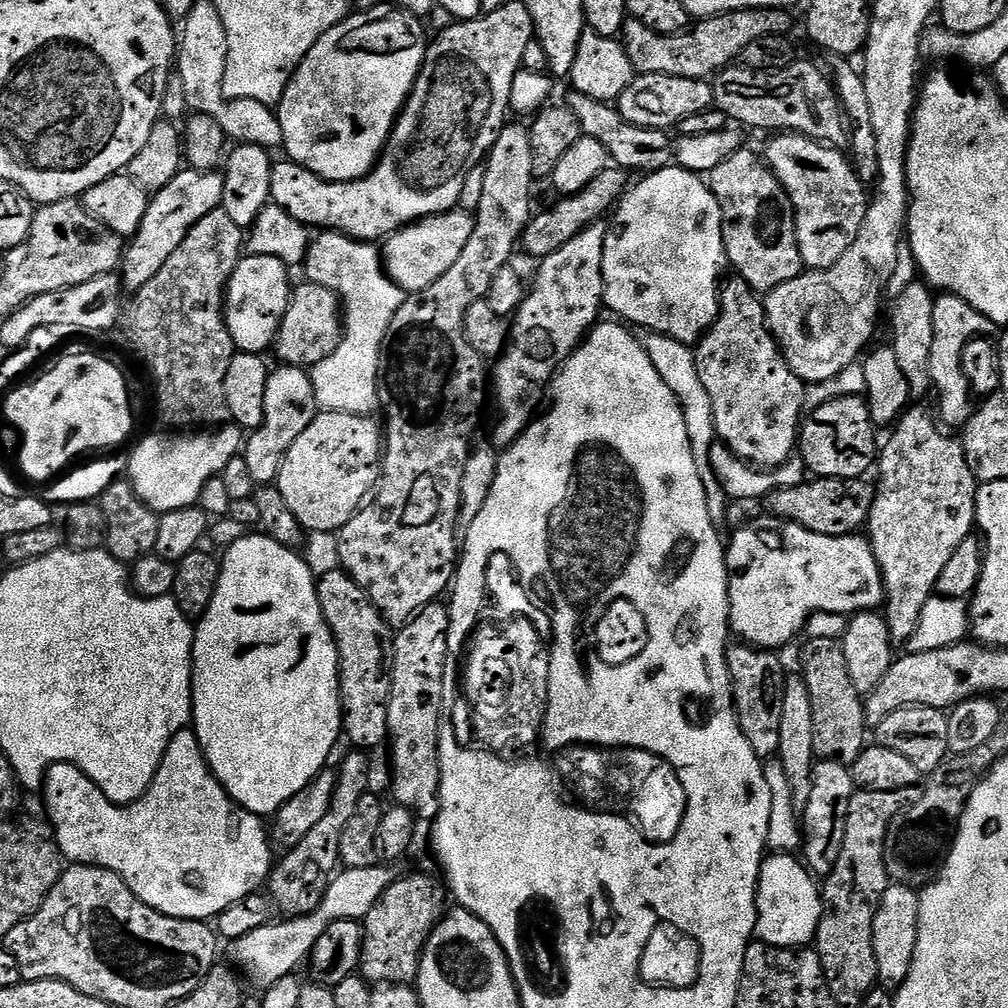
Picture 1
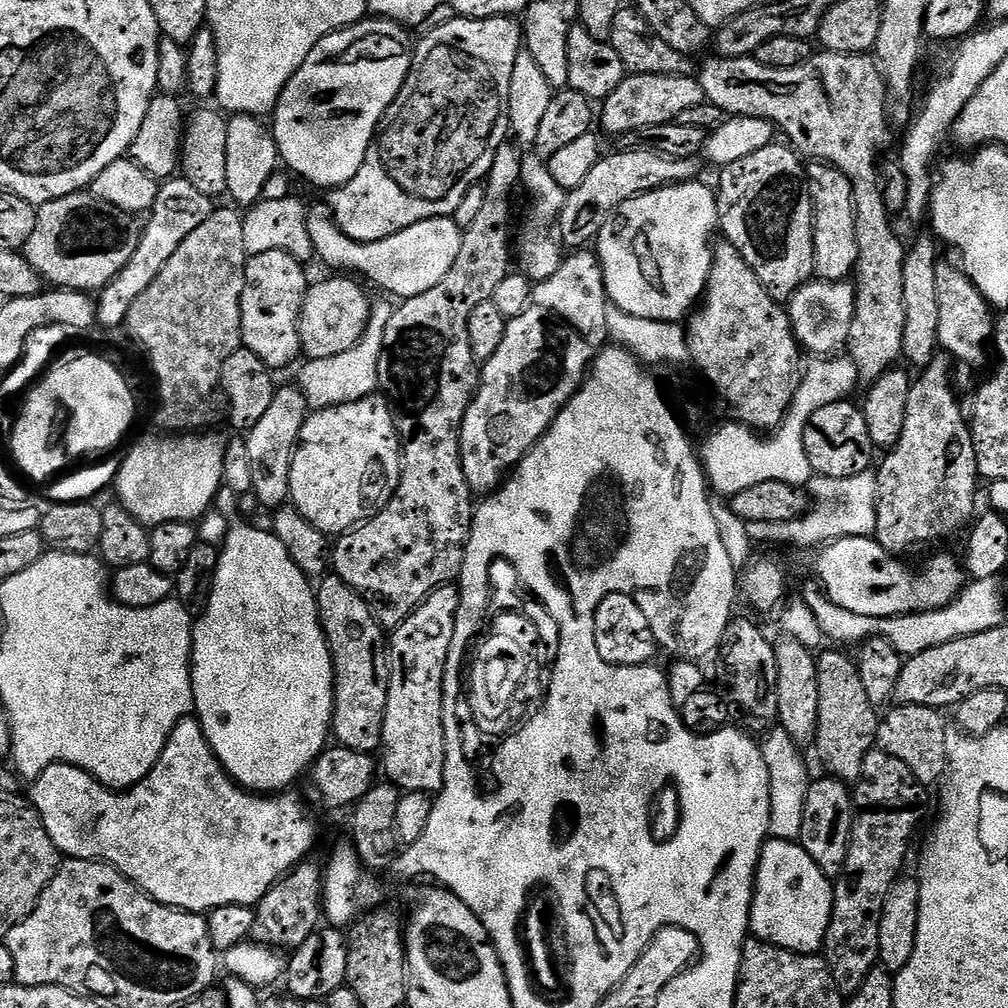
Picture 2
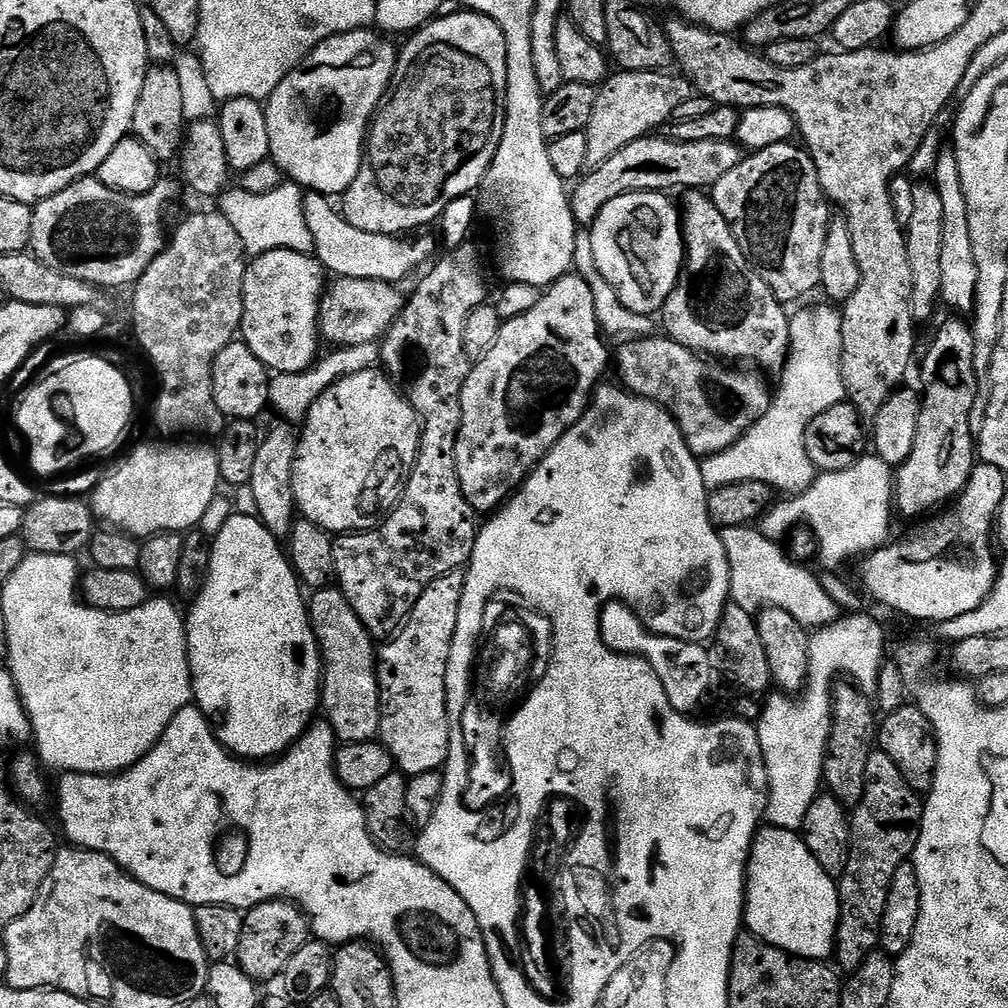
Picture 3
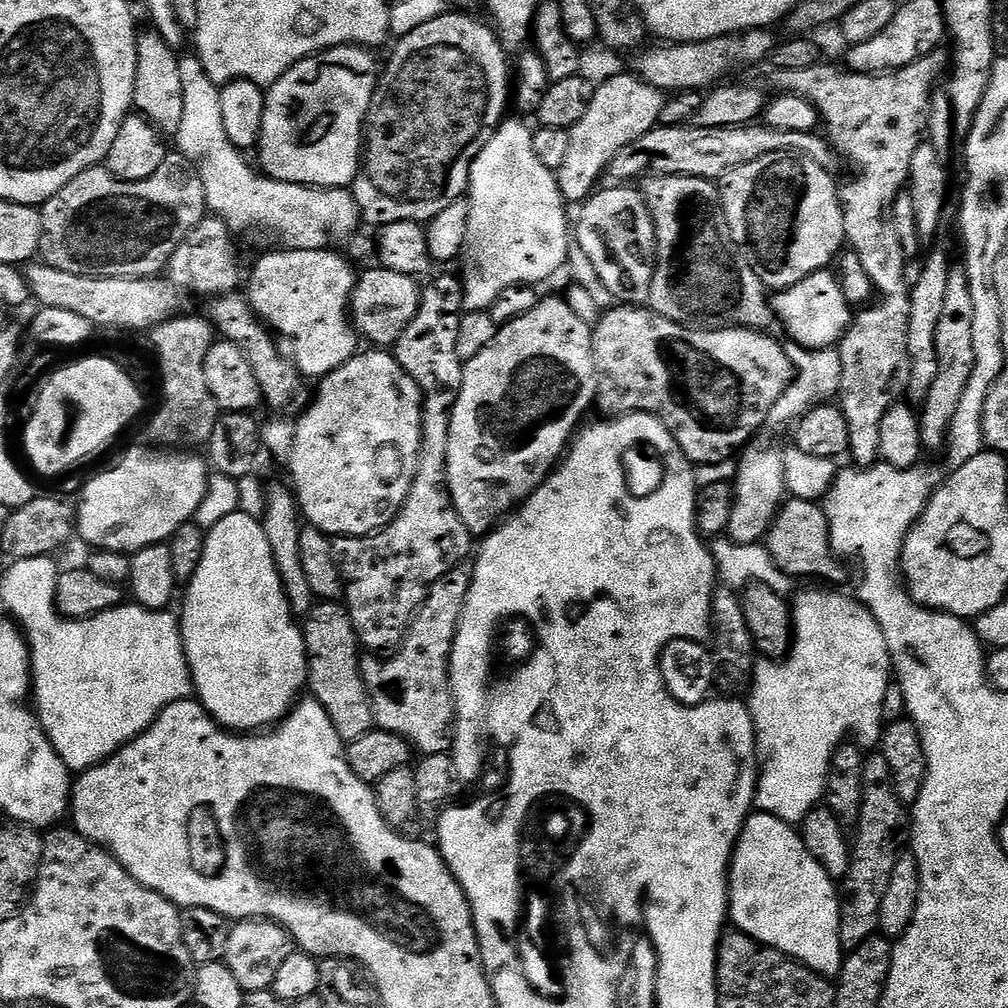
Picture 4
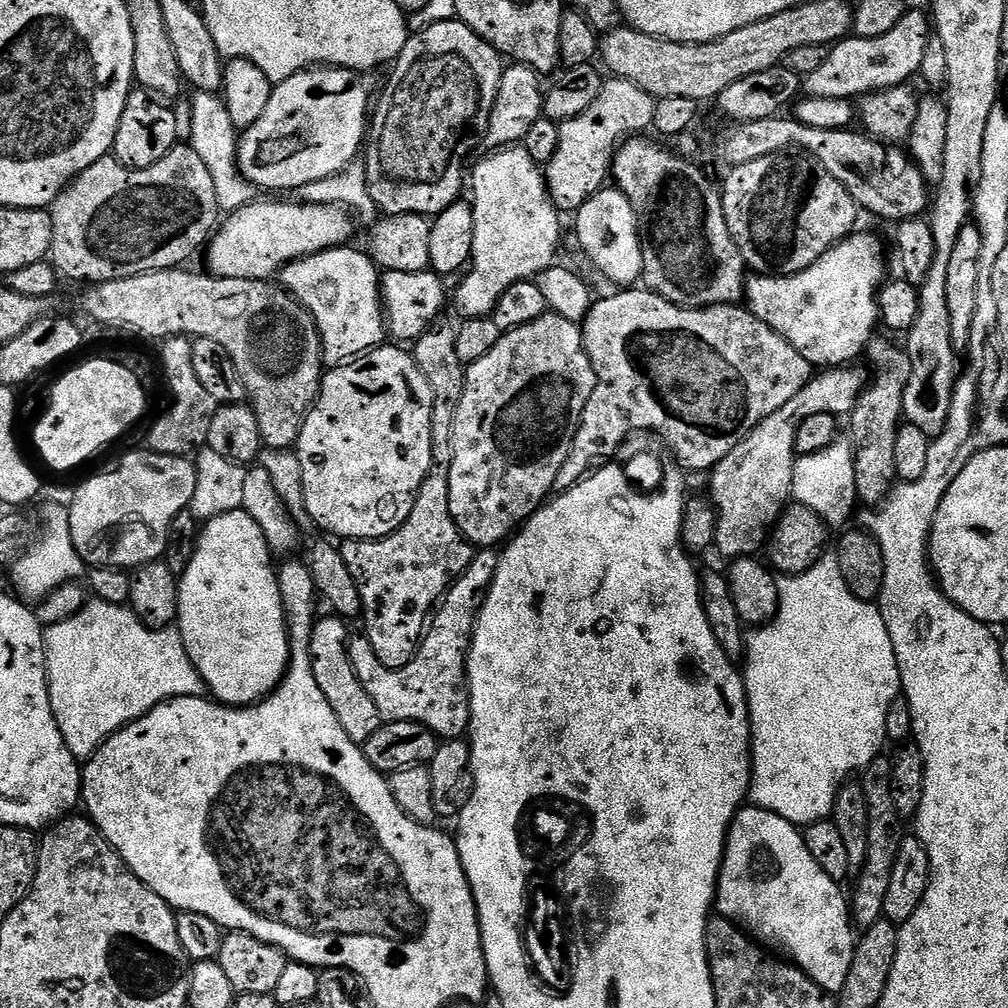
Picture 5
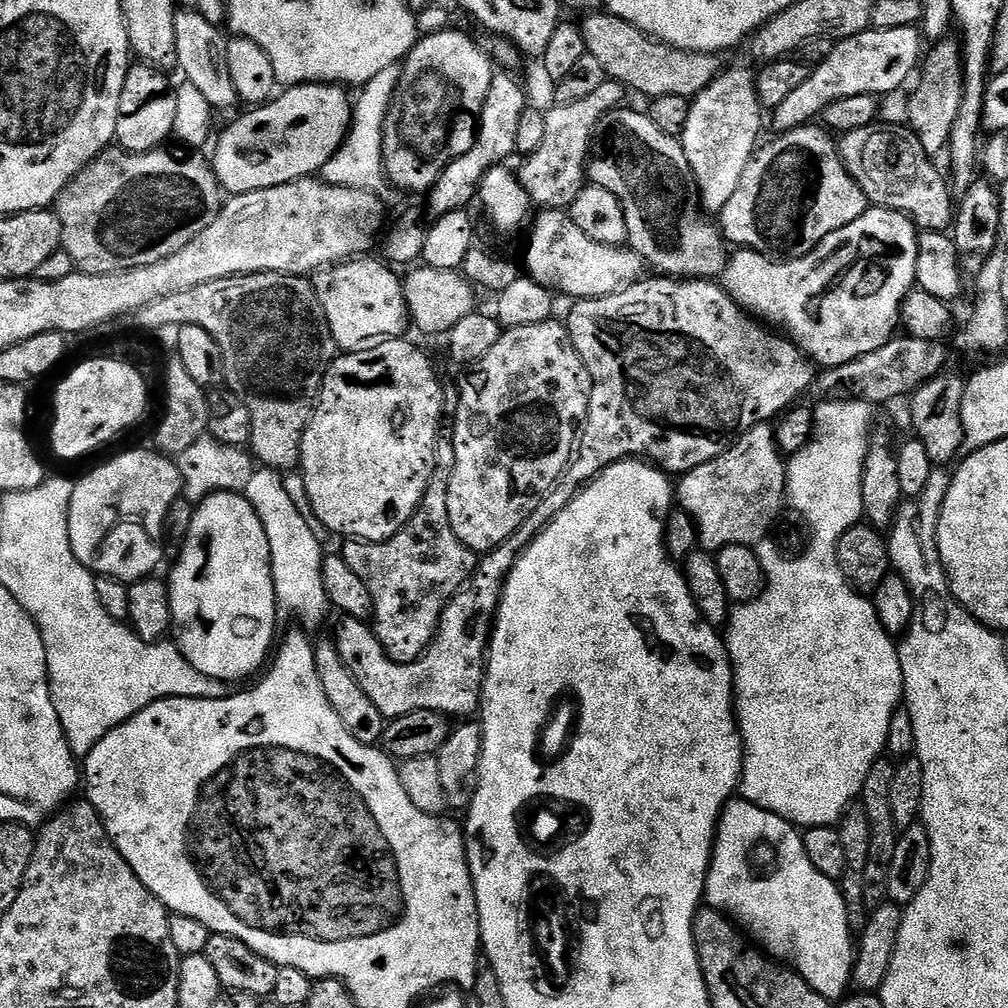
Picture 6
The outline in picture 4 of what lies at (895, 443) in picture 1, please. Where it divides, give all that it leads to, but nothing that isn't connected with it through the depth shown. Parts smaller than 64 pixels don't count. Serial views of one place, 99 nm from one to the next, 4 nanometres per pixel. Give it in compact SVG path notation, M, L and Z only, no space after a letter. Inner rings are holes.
M953 267L950 279L946 281L946 299L938 321L935 346L938 354L938 378L934 380L934 386L928 399L923 401L922 411L919 413L922 442L928 450L943 449L947 445L950 422L954 422L958 402L962 402L962 394L966 394L966 382L970 382L970 374L974 370L974 301L970 298L970 282L963 267Z

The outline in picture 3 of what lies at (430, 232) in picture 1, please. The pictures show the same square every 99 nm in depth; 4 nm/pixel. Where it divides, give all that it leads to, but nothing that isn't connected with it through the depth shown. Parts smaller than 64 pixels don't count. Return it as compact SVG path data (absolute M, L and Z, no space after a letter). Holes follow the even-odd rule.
M304 192L303 214L306 224L314 238L314 255L321 265L331 275L344 279L370 278L371 280L401 283L414 268L420 267L434 252L437 241L428 236L422 236L414 241L406 242L398 238L367 233L350 225L343 213L336 207L329 197L322 192ZM436 243L436 244L435 244Z

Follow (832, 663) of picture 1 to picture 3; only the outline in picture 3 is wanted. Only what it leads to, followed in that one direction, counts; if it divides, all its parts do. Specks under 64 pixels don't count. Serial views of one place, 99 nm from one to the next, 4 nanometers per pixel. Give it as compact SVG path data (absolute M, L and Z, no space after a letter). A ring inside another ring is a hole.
M852 682L837 683L832 690L832 729L828 735L828 752L824 756L823 783L845 806L855 806L862 798L866 758L870 758L878 740L878 716L869 697L867 700L863 695L867 696Z

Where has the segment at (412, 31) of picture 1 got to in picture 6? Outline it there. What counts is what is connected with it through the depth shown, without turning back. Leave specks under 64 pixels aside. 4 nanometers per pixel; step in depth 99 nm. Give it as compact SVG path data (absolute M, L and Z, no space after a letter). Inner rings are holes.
M298 84L285 87L267 104L253 107L245 116L238 117L221 134L220 141L216 144L216 153L211 153L210 156L221 189L232 196L241 196L254 190L266 190L319 174L322 166L334 158L352 126L354 104L344 92L347 91L339 84Z

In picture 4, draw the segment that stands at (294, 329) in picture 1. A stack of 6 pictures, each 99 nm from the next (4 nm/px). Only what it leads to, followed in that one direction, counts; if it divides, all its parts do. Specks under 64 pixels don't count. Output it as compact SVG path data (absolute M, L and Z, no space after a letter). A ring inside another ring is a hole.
M374 266L369 272L361 271L352 291L350 319L359 335L369 340L372 346L392 346L410 326L410 322L418 314L421 285L417 277L395 273L381 266Z

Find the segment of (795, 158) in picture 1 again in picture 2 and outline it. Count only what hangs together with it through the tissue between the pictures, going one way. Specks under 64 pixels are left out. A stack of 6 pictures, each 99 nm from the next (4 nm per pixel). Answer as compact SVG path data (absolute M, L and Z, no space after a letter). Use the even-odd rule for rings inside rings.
M812 162L806 168L806 183L812 195L815 275L822 280L848 280L855 273L858 258L856 207L850 182L837 168Z

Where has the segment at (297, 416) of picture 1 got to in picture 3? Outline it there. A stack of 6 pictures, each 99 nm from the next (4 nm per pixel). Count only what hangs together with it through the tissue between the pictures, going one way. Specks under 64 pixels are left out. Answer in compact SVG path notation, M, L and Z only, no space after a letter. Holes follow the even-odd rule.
M277 423L277 428L263 433L258 455L254 457L254 474L250 474L249 486L254 490L254 503L258 506L258 519L278 538L288 538L298 516L294 494L294 462L298 436L287 423Z

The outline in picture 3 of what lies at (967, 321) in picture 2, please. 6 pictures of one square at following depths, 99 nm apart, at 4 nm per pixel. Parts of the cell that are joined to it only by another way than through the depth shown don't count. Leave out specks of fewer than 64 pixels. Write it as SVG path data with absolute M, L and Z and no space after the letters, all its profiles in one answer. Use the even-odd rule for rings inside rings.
M951 146L941 147L940 152L936 155L936 170L934 173L934 183L938 194L942 198L942 254L940 255L940 300L948 308L953 308L953 313L956 314L968 314L975 309L976 306L976 282L978 280L978 262L974 262L974 242L970 239L970 214L968 213L968 207L966 206L966 194L962 190L962 174L958 174L958 158L956 157L956 150Z

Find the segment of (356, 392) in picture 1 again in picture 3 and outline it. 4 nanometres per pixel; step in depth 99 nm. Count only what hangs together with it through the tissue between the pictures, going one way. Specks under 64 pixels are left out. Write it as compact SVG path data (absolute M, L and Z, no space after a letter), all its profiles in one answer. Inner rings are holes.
M363 344L353 348L340 348L332 350L328 357L317 359L312 367L305 372L295 374L276 374L268 381L268 402L271 411L280 415L281 421L296 426L308 419L308 412L314 406L314 402L332 384L337 384L342 378L350 374L358 374L367 368L376 368L380 358L380 344Z

